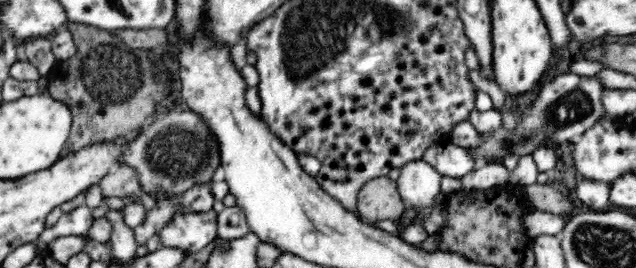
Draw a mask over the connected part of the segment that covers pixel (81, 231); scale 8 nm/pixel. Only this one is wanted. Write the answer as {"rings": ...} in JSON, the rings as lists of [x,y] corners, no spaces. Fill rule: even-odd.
{"rings":[[[85,204],[69,213],[64,213],[54,226],[44,229],[38,234],[38,238],[32,242],[35,245],[35,252],[40,252],[42,249],[46,250],[49,242],[55,238],[60,238],[60,236],[86,237],[94,219],[94,210]]]}

